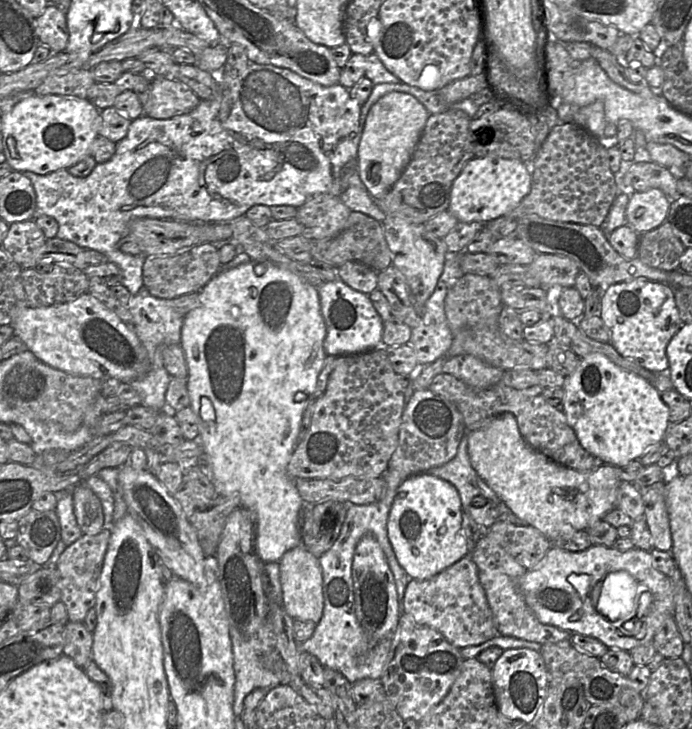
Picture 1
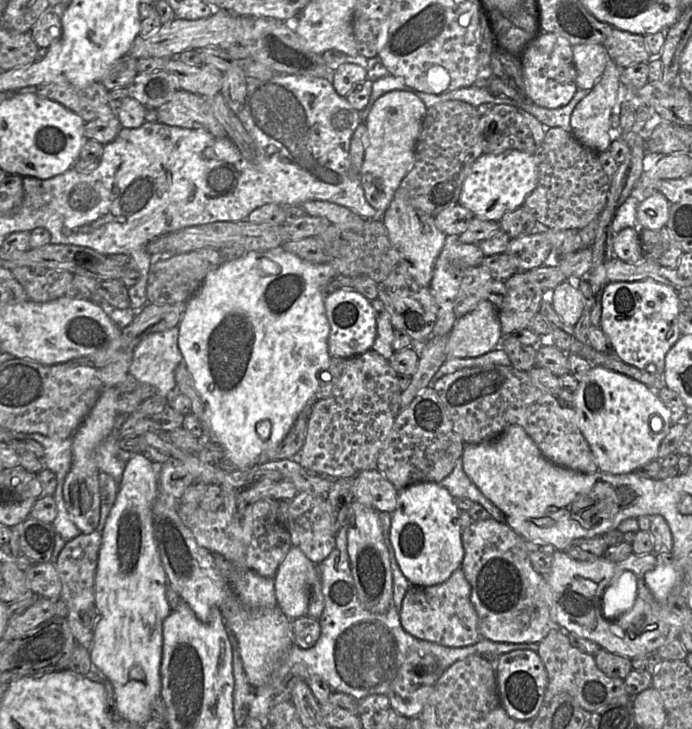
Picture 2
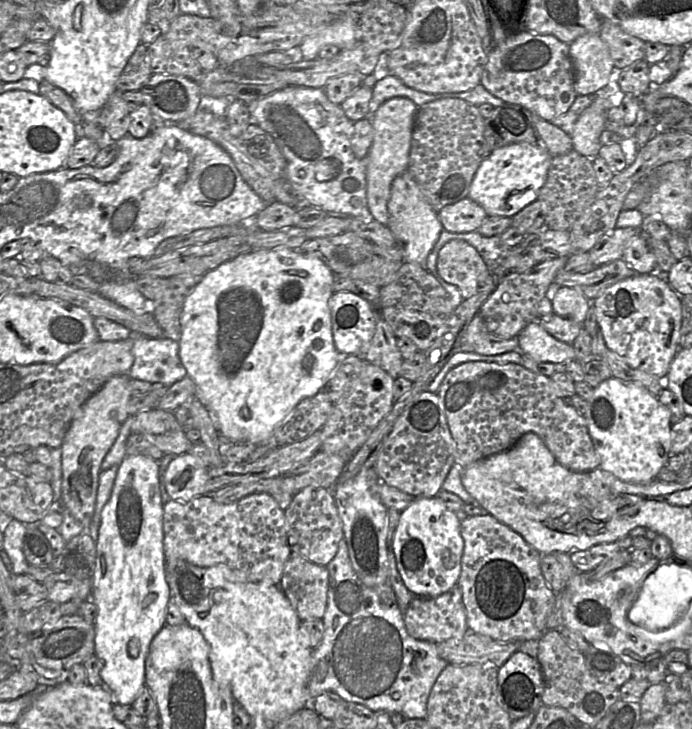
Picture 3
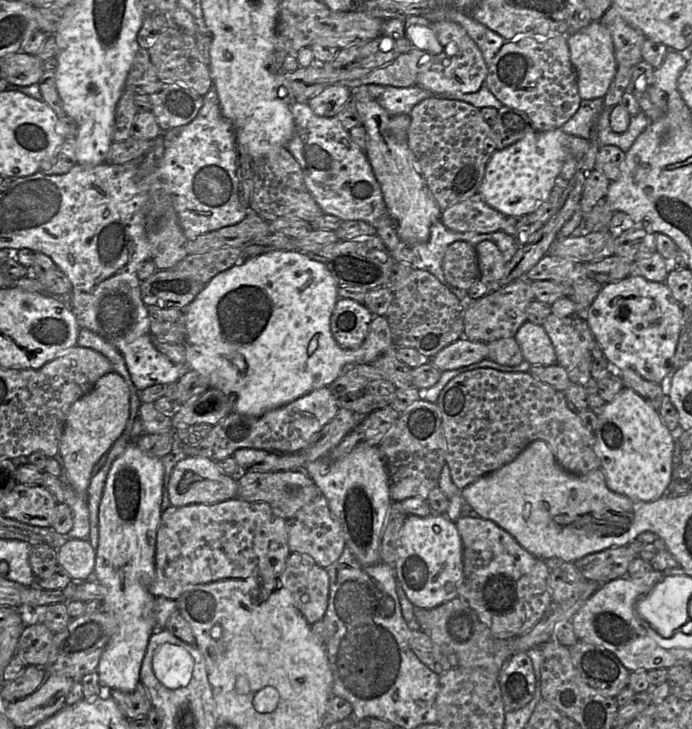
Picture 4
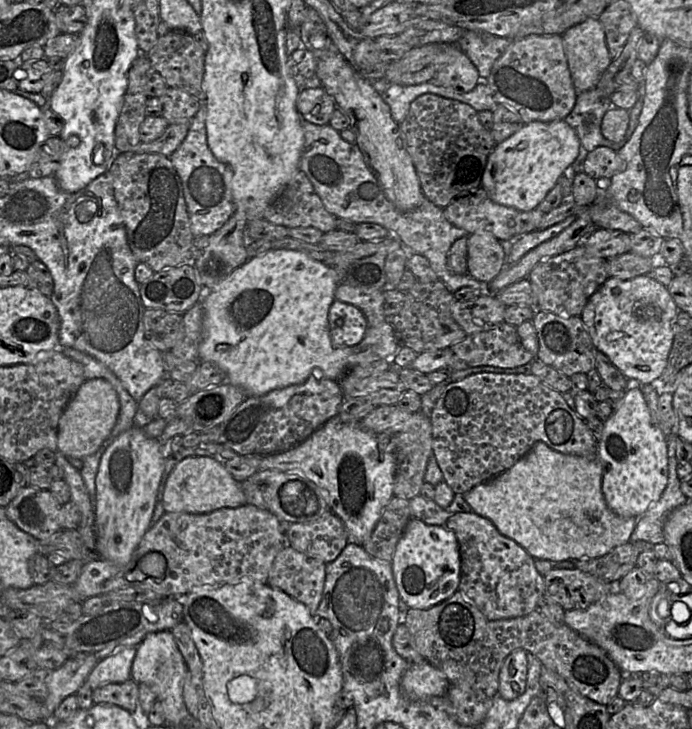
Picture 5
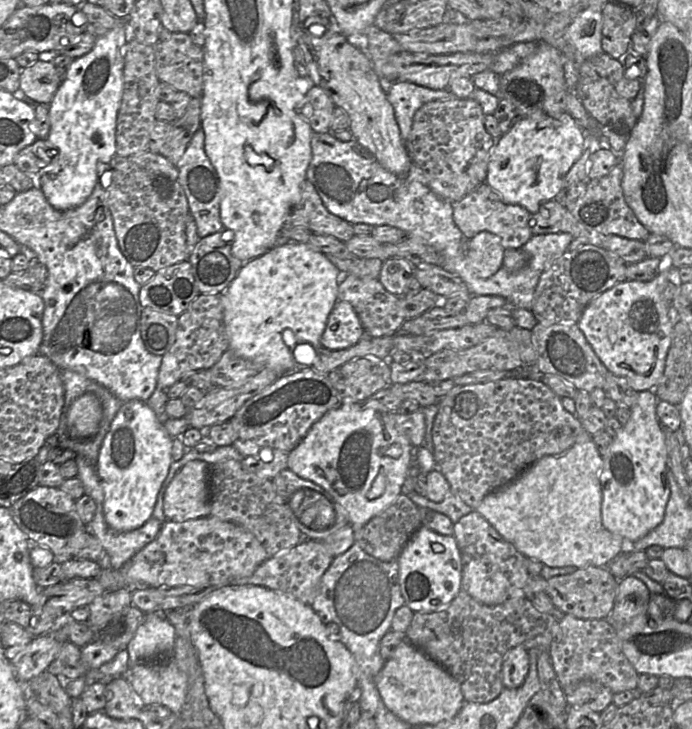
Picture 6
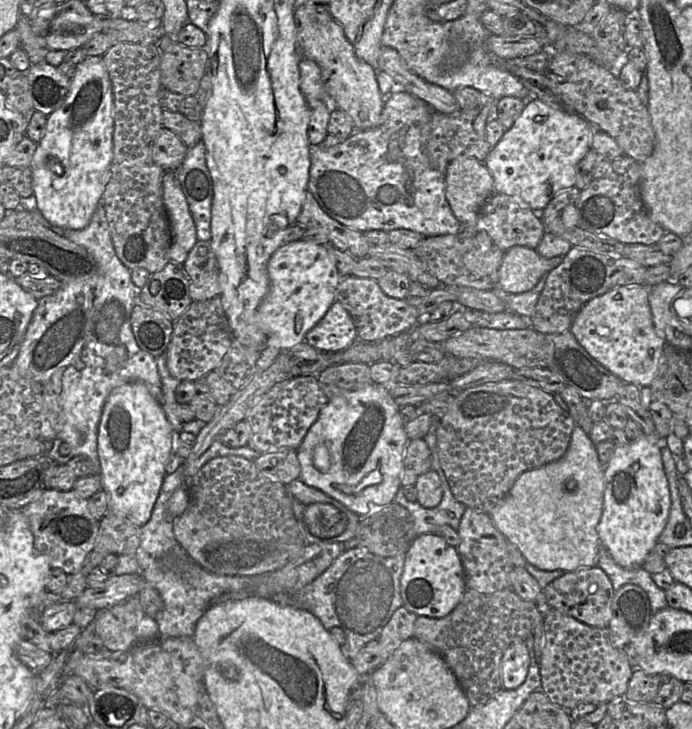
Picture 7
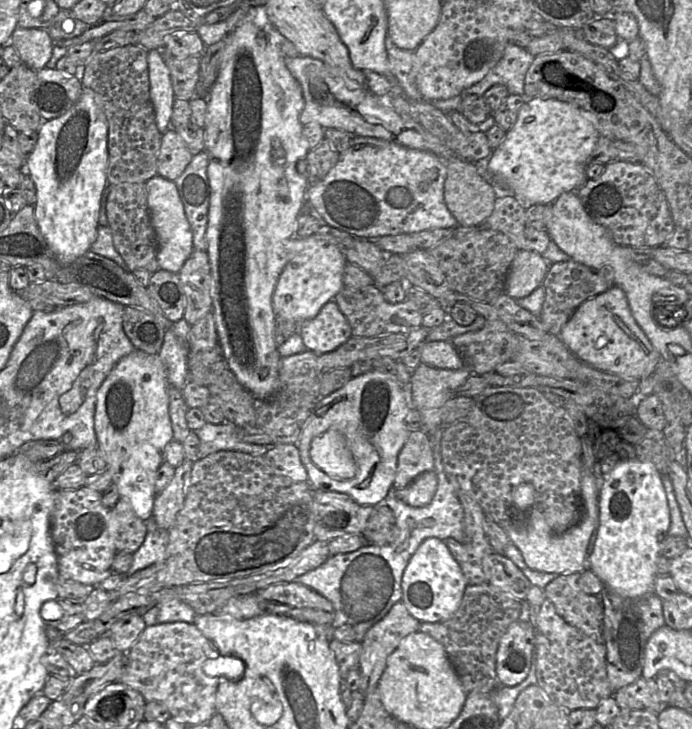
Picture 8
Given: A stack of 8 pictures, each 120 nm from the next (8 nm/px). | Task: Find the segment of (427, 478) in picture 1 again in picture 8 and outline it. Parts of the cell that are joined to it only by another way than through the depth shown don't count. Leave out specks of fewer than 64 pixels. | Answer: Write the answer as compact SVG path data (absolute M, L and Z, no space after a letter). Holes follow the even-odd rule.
M426 538L411 556L402 576L402 601L420 622L443 622L459 608L467 579L444 540Z

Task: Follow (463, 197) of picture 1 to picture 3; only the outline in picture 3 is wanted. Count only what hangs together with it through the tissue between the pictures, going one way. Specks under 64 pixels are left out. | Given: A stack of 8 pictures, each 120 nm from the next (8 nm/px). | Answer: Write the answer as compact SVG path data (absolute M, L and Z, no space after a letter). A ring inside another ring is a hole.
M513 143L492 151L478 167L470 186L468 197L484 208L488 216L513 217L538 199L546 183L552 155L542 144Z

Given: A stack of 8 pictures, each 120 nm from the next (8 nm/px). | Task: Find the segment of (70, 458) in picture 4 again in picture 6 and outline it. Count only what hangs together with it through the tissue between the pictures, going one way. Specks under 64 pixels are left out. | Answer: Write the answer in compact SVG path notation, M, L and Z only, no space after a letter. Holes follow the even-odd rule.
M86 393L74 400L66 411L67 431L71 438L94 436L102 420L102 406L92 393Z

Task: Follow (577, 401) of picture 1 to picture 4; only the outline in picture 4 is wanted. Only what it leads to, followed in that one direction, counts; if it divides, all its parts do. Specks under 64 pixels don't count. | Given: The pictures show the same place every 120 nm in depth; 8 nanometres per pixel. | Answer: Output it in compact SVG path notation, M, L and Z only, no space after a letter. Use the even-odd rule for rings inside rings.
M624 387L597 416L597 451L607 487L620 495L644 502L668 492L672 482L675 435L662 421L658 410L637 392Z

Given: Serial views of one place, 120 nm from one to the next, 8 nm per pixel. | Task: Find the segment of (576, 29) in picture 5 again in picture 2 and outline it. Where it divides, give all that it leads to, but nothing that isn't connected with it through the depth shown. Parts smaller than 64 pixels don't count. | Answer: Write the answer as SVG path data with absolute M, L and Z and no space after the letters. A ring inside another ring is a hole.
M579 44L572 46L572 53L577 89L591 90L601 77L608 62L605 47L603 44Z

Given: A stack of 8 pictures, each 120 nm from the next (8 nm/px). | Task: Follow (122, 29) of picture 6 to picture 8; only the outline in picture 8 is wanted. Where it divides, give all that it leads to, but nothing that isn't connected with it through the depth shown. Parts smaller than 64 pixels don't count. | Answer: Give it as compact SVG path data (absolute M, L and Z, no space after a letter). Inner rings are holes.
M84 89L78 101L59 117L43 121L34 149L26 157L24 170L32 178L37 201L34 215L37 226L50 250L60 261L73 261L90 250L97 238L101 196L108 186L108 123L95 100L94 92Z

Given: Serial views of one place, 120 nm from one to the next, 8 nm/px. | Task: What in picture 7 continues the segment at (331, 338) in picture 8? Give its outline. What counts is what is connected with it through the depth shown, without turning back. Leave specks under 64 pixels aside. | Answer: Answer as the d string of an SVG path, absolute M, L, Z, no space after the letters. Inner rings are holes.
M334 301L325 316L306 335L307 343L323 352L338 352L357 340L357 330L348 311Z

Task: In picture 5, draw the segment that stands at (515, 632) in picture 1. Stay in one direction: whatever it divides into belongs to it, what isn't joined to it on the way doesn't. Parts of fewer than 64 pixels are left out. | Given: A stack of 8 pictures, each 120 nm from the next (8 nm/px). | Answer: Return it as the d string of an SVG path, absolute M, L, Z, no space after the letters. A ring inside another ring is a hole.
M475 512L452 514L445 526L455 533L459 544L461 559L459 590L488 619L515 618L538 609L538 601L545 594L544 576L537 571L534 558L523 547L502 535L488 518Z

